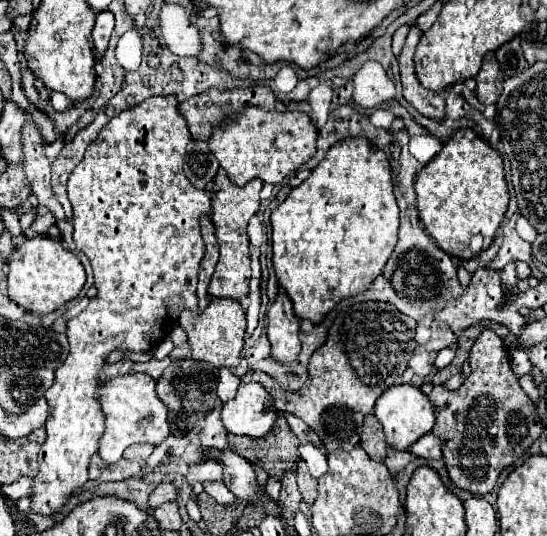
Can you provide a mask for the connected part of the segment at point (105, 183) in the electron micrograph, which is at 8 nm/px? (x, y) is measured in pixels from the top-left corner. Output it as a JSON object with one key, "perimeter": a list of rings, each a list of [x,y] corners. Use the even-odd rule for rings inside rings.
{"perimeter":[[[173,95],[151,97],[115,115],[87,147],[83,159],[69,175],[67,193],[73,205],[73,241],[91,261],[97,295],[79,317],[69,321],[67,337],[71,353],[55,371],[55,383],[47,391],[47,439],[39,451],[39,473],[33,477],[31,485],[31,513],[59,513],[71,493],[87,483],[87,465],[99,449],[99,437],[105,427],[105,415],[95,399],[97,385],[101,383],[97,375],[107,365],[105,357],[113,349],[149,351],[169,335],[183,309],[197,311],[197,273],[205,257],[199,217],[211,213],[211,199],[205,191],[197,191],[183,175],[183,151],[191,141],[191,133],[177,105],[179,101]]]}

